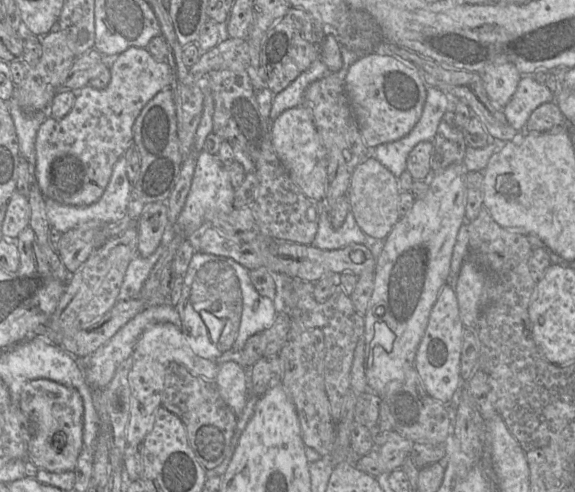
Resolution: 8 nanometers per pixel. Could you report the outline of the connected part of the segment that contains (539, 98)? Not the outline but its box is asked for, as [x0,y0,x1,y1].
[503,75,555,132]

